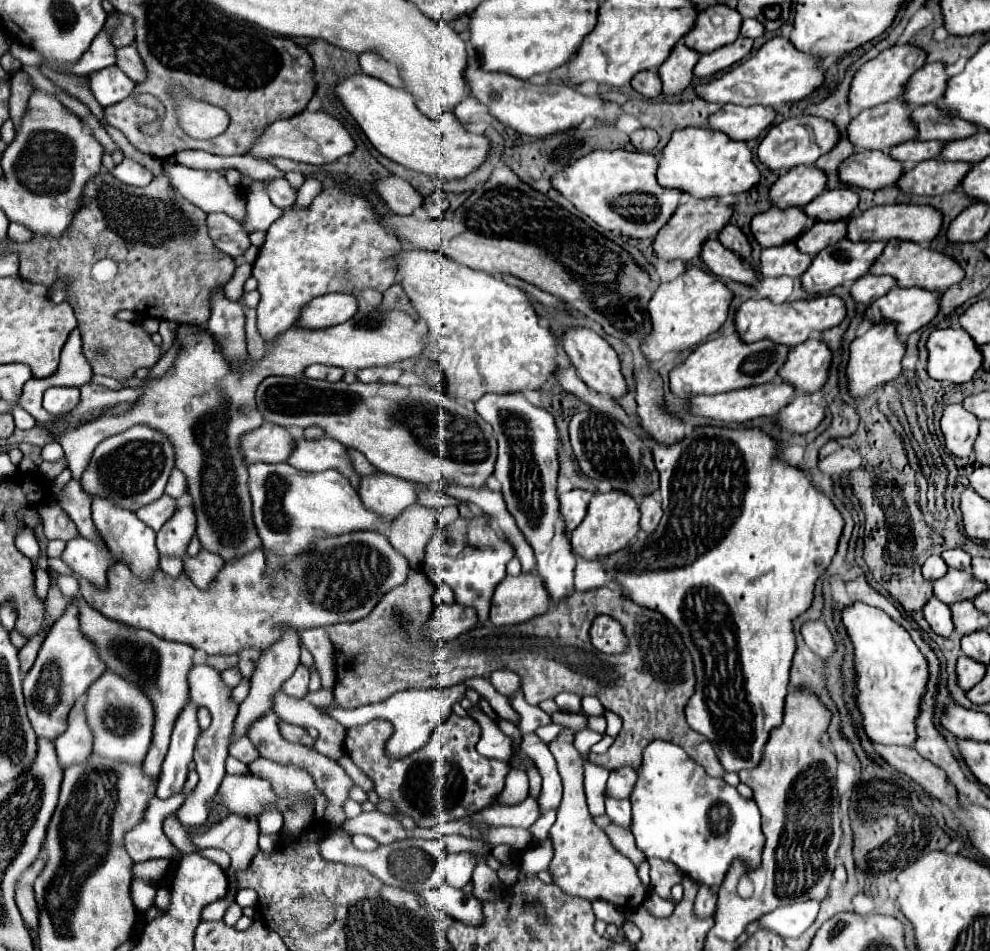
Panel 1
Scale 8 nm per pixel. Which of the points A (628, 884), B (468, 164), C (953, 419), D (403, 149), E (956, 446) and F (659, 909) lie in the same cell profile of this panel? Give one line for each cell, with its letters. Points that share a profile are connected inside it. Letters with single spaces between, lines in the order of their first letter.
A
B D
C E
F

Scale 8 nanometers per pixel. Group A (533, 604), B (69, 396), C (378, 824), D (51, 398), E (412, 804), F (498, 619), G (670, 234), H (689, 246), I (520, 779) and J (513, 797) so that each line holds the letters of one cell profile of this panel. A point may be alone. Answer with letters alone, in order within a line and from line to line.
A F
B D
C
E
G H
I J

